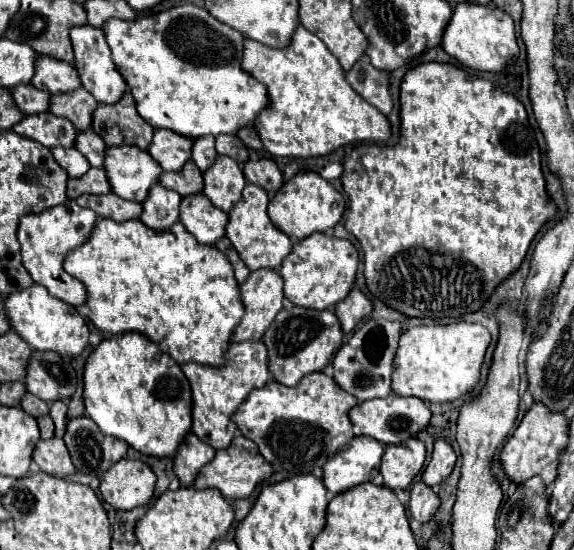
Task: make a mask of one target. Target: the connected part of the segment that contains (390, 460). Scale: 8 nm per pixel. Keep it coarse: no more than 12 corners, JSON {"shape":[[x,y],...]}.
{"shape":[[419,438],[387,446],[381,474],[387,488],[405,490],[421,472]]}

